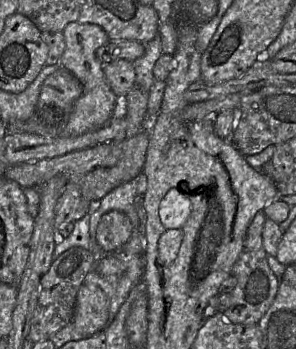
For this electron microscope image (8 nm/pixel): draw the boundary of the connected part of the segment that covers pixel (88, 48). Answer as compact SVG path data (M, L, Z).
M70 22L62 30L65 49L60 58L63 68L70 71L82 84L83 92L74 102L68 121L60 137L70 138L95 130L106 124L119 106L119 97L112 91L104 76L103 63L98 59L96 50L109 40L108 34L97 24Z

